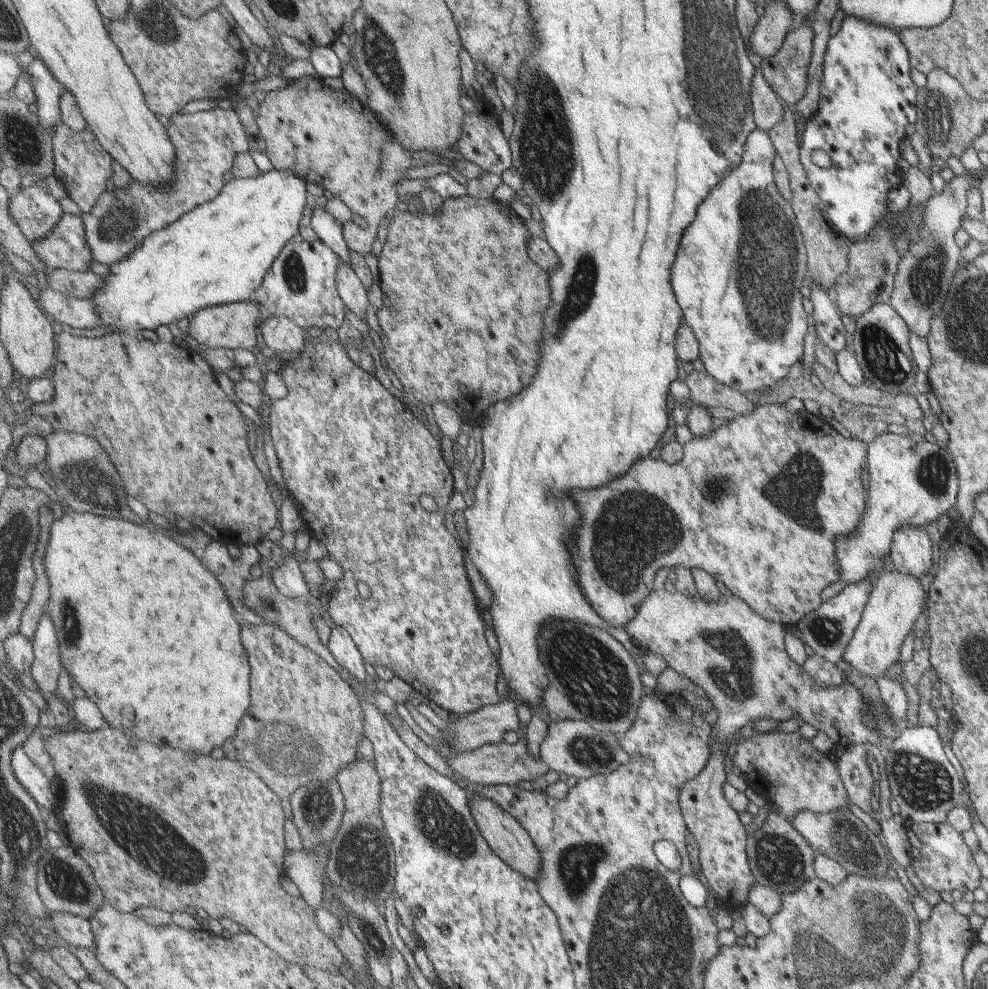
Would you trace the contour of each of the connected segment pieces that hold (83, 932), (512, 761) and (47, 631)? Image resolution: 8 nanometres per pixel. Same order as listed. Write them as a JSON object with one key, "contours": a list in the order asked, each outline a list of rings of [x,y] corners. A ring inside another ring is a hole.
{"contours":[[[[50,912],[48,924],[60,938],[73,949],[87,947],[96,950],[96,940],[92,924],[87,918],[68,912]]],[[[516,702],[514,707],[517,714],[515,729],[521,733],[518,741],[512,745],[502,740],[489,741],[481,748],[467,751],[453,759],[445,759],[445,762],[453,769],[454,780],[459,777],[478,785],[517,785],[523,780],[533,781],[535,776],[543,777],[549,769],[548,766],[540,758],[533,758],[527,751],[526,729],[532,713],[525,704]]],[[[46,607],[41,620],[39,620],[33,641],[35,660],[31,678],[39,690],[35,693],[43,696],[55,694],[57,680],[61,676],[62,662],[60,661],[60,648],[54,622]]]]}

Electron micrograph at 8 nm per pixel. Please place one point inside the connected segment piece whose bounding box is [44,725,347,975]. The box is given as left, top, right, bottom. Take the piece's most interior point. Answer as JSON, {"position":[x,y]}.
{"position":[162,828]}

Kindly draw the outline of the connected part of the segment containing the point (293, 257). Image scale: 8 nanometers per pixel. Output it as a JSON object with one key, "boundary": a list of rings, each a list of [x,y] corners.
{"boundary":[[[321,239],[315,244],[291,241],[266,274],[254,299],[265,316],[286,316],[304,329],[339,328],[345,320],[346,305],[338,291],[340,260],[338,253]]]}

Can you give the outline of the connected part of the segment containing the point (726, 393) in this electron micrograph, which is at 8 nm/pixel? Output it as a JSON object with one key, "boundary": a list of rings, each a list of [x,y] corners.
{"boundary":[[[693,370],[683,382],[690,390],[690,402],[685,409],[693,405],[720,405],[734,411],[738,416],[748,416],[754,410],[753,402],[746,395],[717,382],[705,372]]]}

